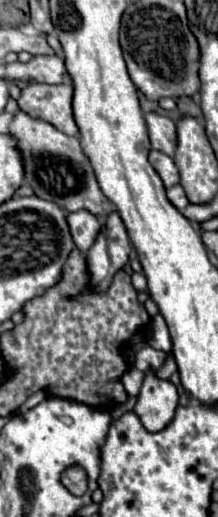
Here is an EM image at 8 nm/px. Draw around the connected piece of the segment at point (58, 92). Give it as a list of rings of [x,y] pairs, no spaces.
[[[28,82],[18,98],[18,110],[32,118],[50,122],[68,136],[78,136],[78,126],[72,116],[72,92],[68,84],[38,84]]]

